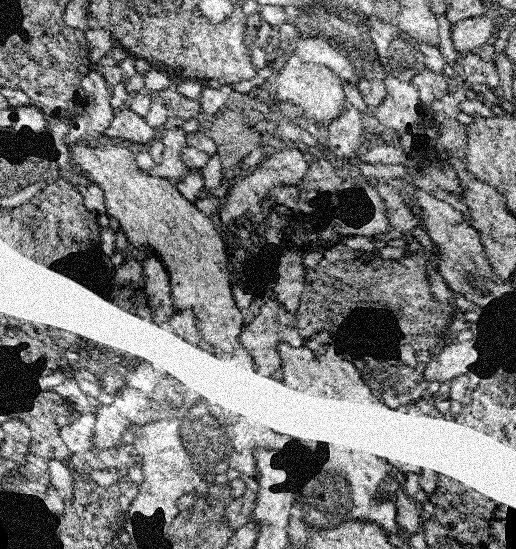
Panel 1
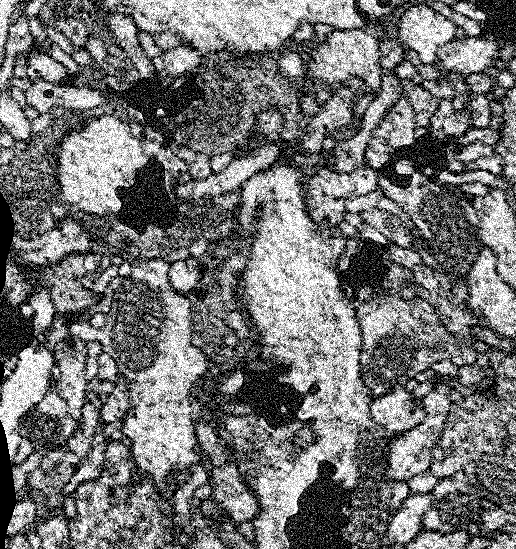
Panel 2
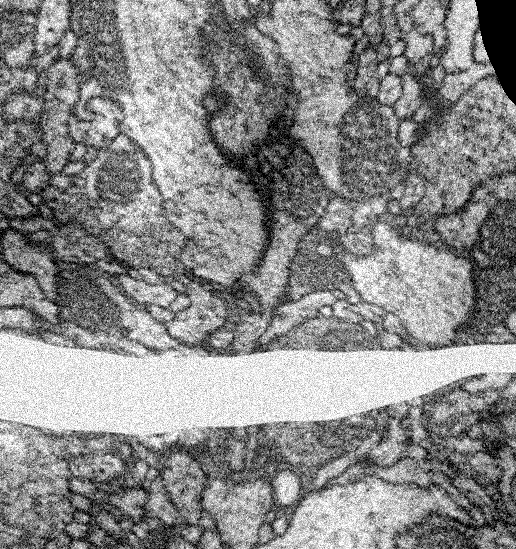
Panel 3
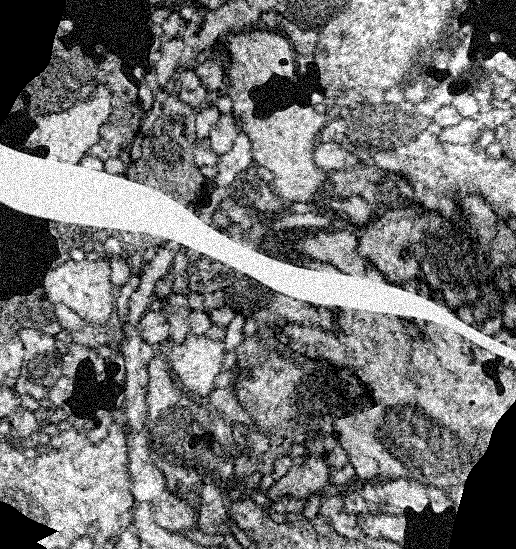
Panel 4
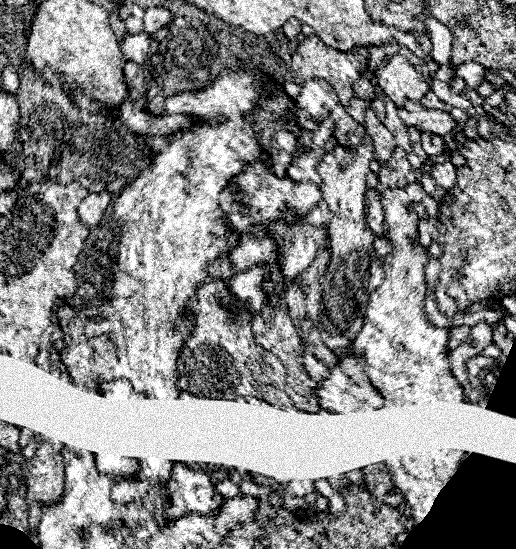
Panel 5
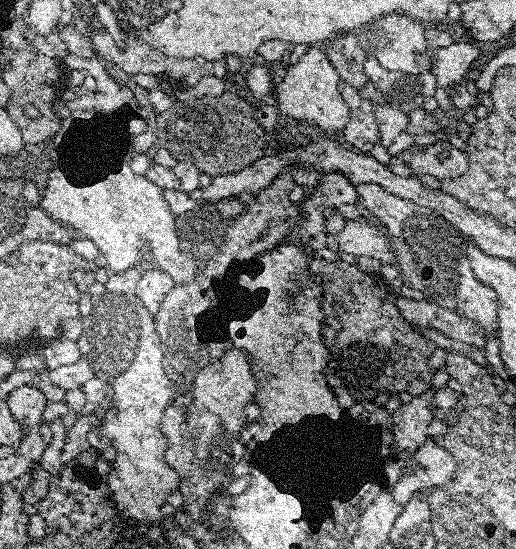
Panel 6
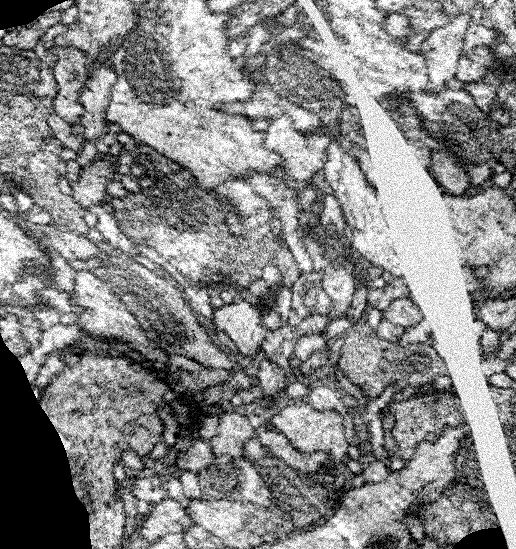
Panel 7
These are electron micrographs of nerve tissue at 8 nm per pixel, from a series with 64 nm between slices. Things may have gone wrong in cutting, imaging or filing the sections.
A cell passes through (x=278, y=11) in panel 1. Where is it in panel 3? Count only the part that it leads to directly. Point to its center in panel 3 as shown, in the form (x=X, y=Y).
(x=279, y=525)

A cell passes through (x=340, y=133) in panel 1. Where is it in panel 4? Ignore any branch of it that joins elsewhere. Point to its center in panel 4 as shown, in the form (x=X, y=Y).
(x=152, y=327)

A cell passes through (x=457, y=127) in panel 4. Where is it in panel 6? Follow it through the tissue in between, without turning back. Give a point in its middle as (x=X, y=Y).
(x=77, y=442)

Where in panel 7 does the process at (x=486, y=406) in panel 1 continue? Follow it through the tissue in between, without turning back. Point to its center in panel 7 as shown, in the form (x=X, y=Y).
(x=14, y=137)

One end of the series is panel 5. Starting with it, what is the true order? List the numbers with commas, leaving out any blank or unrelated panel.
5, 2, 3, 6, 4, 7, 1

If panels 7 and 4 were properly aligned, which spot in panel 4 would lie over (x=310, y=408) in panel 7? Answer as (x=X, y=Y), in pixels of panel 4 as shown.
(x=112, y=287)

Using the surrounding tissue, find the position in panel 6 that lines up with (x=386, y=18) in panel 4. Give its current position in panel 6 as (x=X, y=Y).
(x=0, y=295)

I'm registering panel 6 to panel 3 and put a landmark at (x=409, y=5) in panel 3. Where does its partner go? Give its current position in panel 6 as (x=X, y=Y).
(x=29, y=441)

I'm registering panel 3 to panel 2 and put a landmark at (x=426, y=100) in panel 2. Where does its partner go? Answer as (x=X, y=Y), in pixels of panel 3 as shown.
(x=158, y=513)

